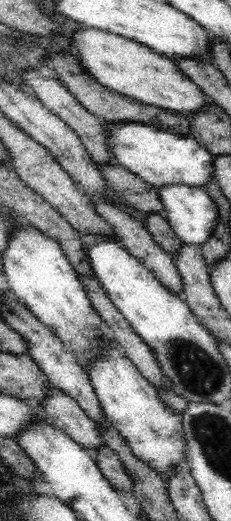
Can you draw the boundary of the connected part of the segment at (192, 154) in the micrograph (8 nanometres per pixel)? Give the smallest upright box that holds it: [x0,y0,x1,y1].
[107,122,215,189]

